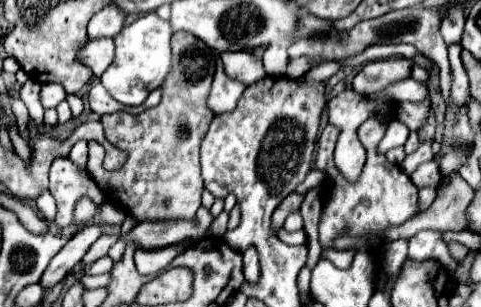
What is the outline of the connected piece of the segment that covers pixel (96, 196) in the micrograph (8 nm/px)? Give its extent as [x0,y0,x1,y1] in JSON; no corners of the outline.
[49,157,105,227]

